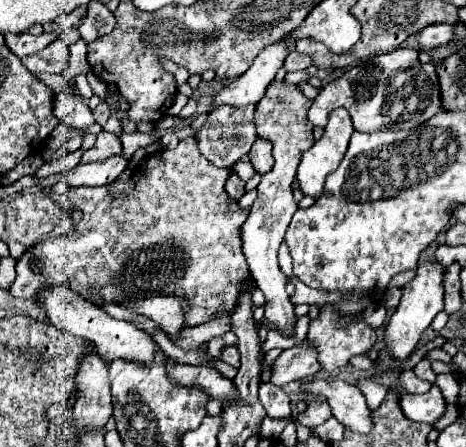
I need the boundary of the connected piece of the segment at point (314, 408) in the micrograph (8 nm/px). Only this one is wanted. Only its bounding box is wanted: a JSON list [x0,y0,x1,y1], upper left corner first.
[297,401,331,429]

